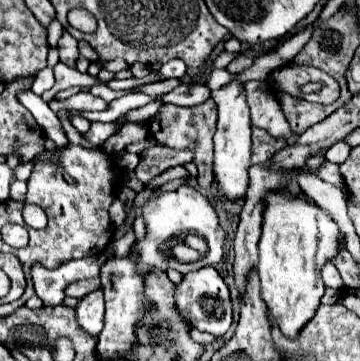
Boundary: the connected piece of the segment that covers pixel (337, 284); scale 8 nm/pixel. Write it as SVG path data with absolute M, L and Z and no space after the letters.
M324 264L324 268L322 268L322 280L324 280L324 284L326 286L330 286L330 288L338 288L338 290L344 290L344 284L342 284L342 276L340 276L340 272L336 270L336 266L334 264Z

